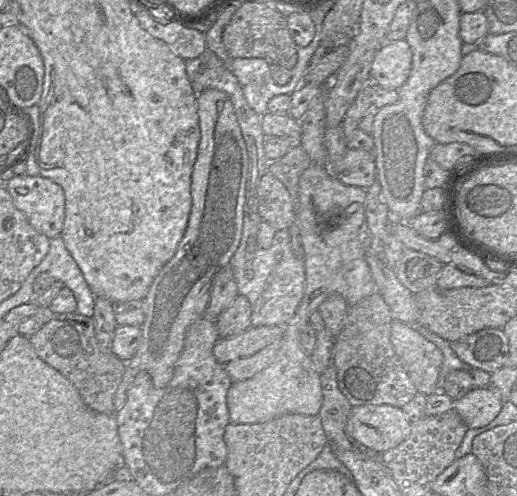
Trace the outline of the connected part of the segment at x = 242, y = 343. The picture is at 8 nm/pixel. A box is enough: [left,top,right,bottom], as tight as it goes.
[213,326,284,382]

